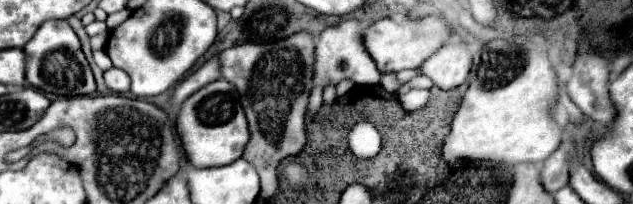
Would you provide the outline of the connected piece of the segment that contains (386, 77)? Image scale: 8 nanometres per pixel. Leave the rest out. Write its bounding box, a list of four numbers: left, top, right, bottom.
[380,73,402,93]

